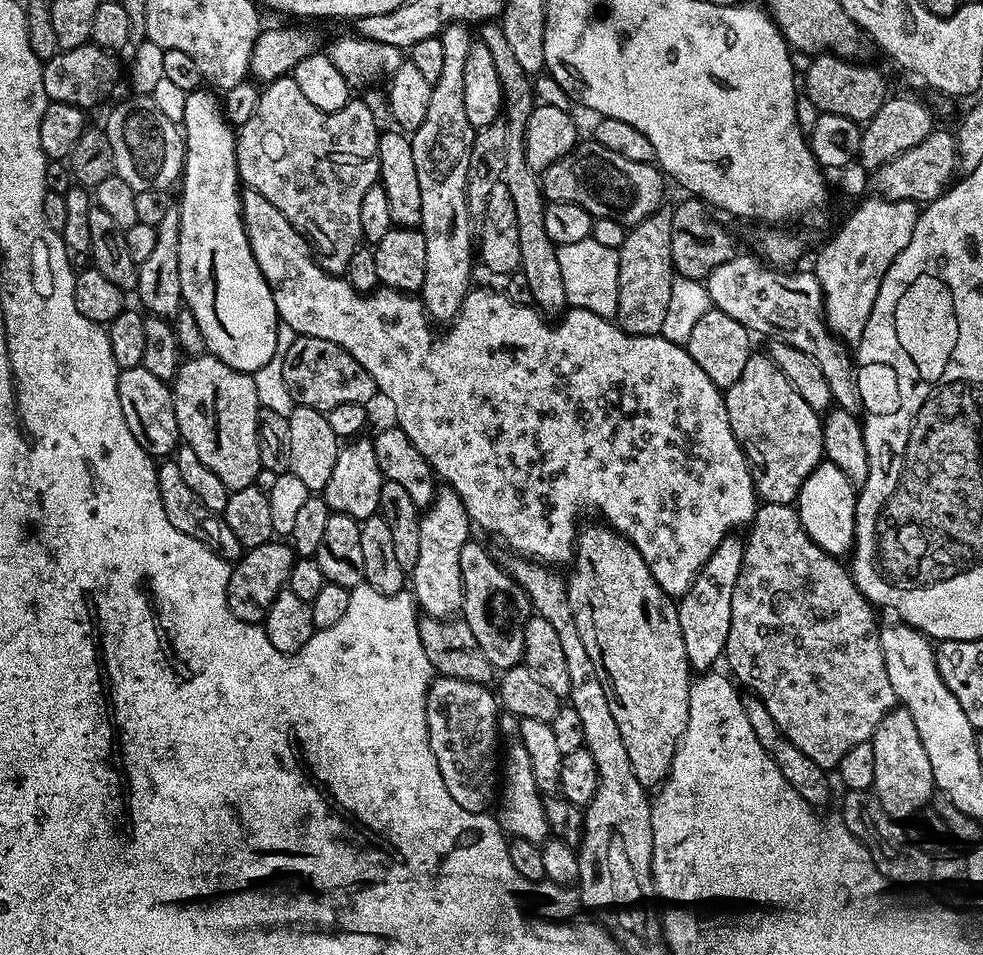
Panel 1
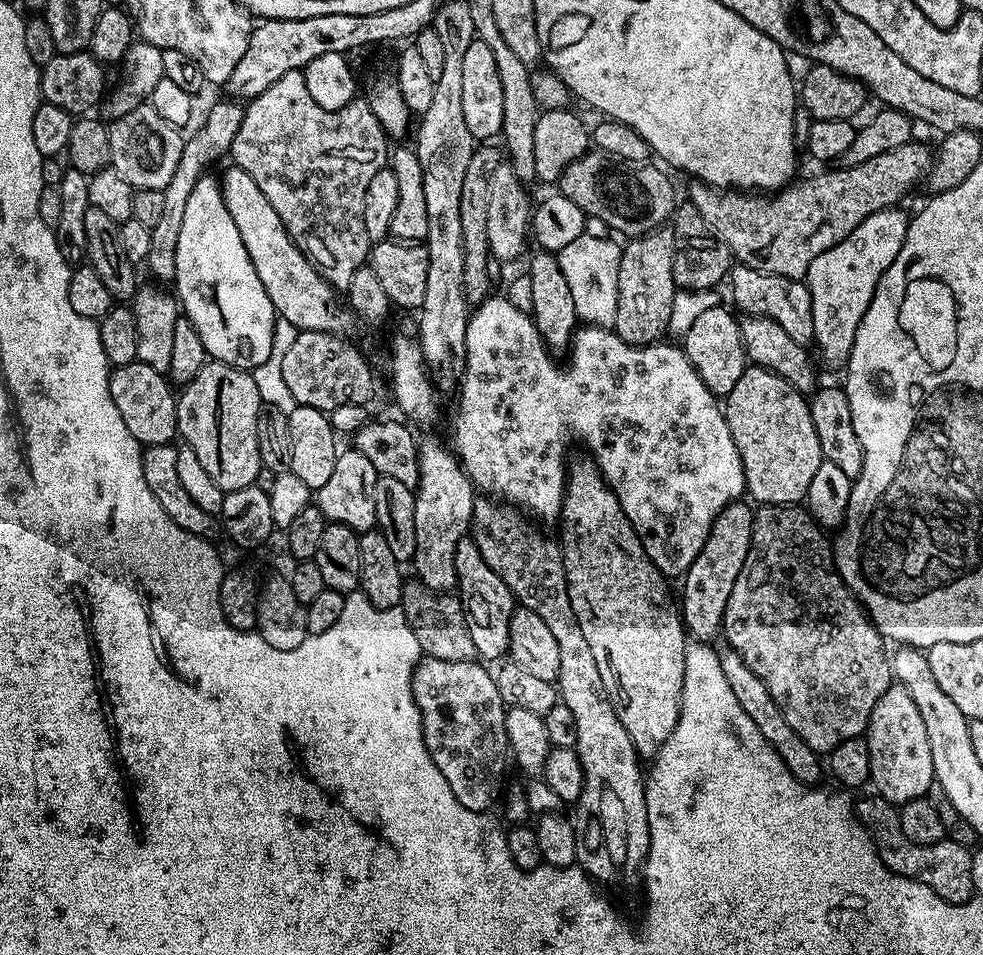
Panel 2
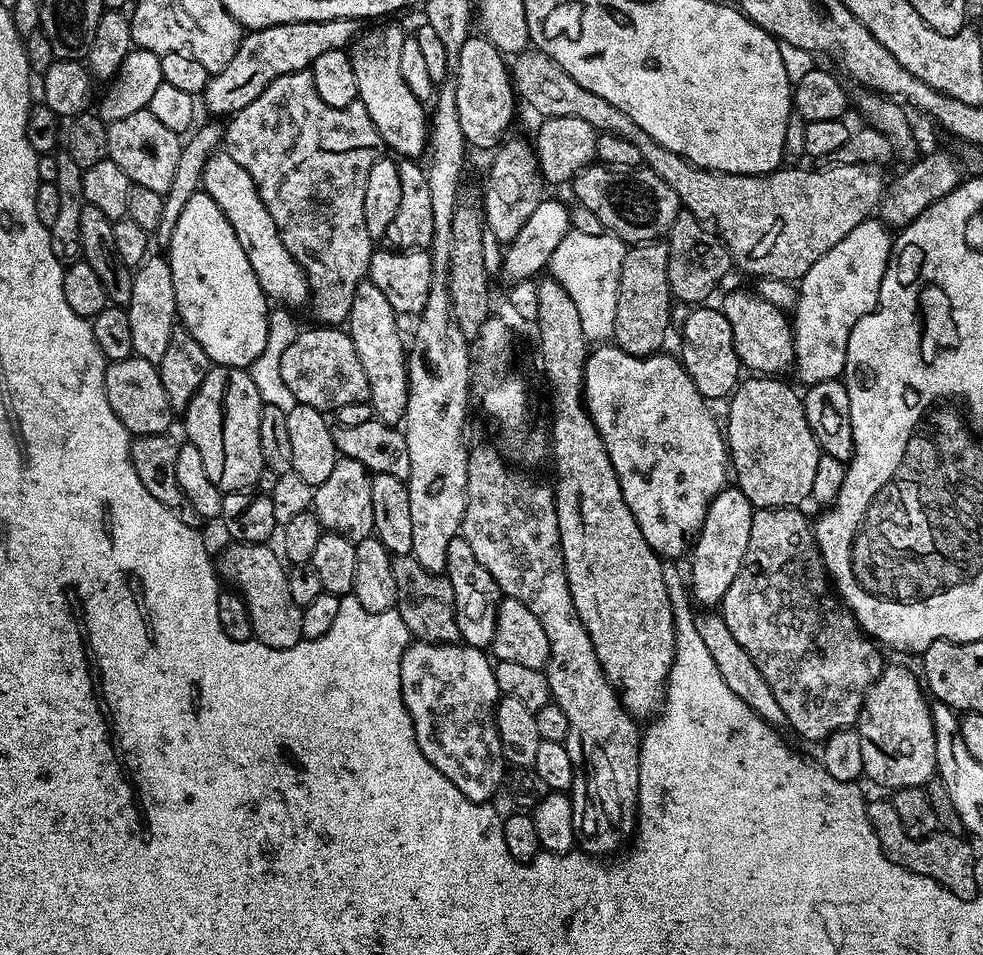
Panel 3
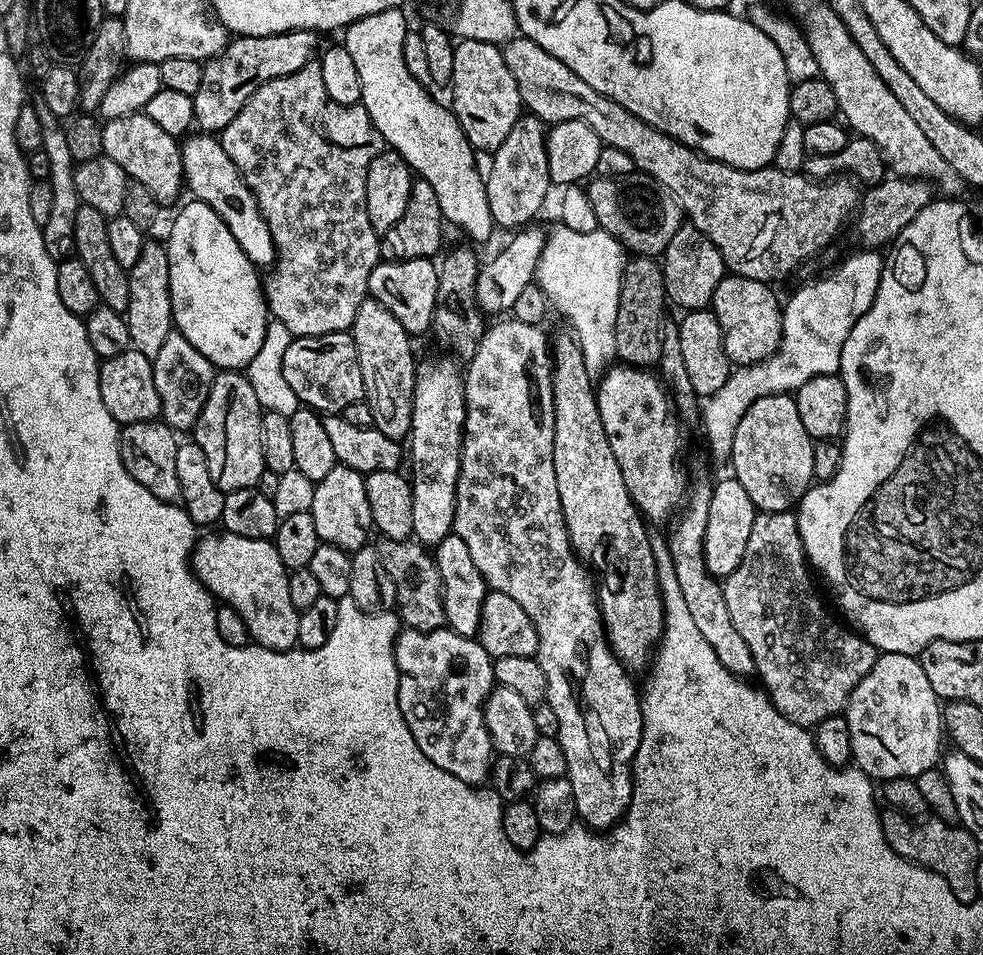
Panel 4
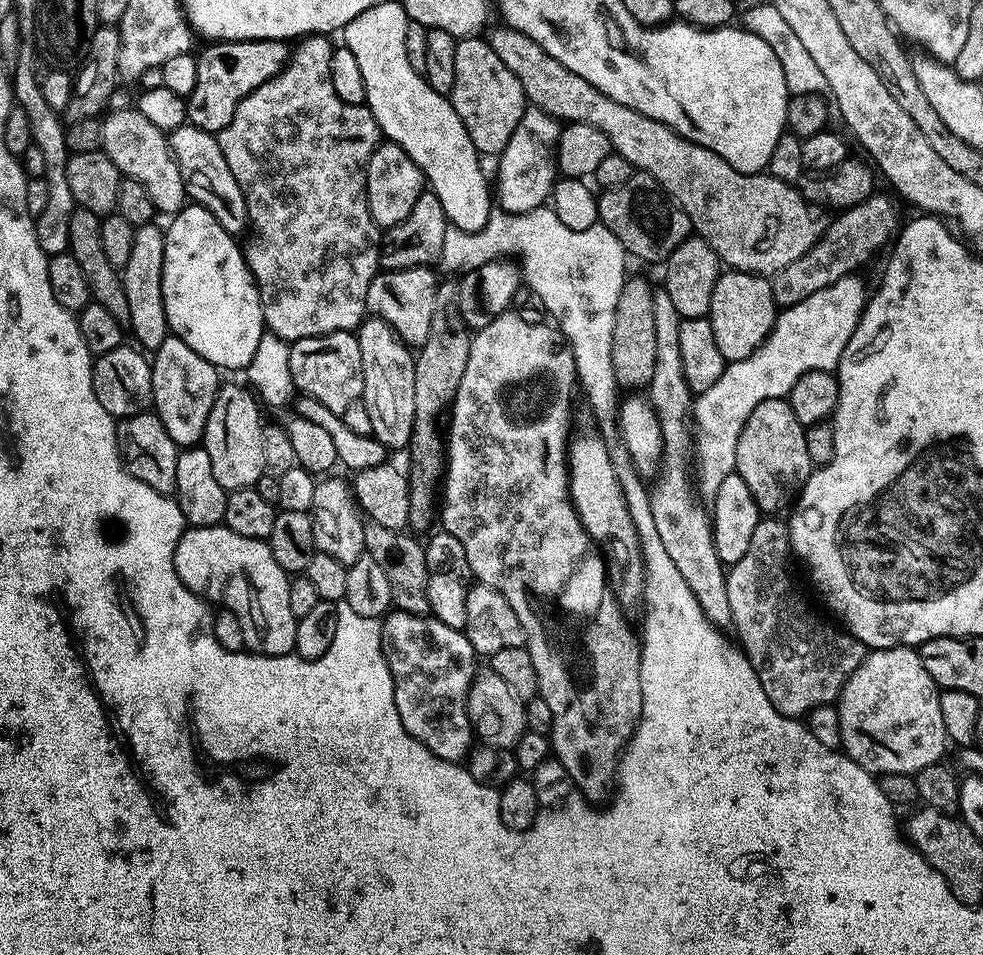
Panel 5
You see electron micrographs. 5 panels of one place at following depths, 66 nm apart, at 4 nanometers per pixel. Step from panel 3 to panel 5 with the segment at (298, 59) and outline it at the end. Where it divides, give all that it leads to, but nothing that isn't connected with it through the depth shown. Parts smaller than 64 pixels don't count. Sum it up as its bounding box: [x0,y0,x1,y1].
[187,40,290,134]

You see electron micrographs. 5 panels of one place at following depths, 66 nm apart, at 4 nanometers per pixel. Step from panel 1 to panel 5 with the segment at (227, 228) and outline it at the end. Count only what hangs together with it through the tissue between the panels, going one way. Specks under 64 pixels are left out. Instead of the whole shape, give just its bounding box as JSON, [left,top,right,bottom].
[162,203,266,370]

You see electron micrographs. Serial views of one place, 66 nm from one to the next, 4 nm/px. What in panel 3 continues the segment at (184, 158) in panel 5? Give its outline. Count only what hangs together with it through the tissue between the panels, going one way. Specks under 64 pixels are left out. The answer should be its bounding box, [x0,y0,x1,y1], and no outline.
[202,150,310,310]

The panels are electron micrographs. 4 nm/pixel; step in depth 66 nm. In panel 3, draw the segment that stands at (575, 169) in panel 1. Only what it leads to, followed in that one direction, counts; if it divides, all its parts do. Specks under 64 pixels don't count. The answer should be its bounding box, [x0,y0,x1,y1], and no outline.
[570,162,682,246]

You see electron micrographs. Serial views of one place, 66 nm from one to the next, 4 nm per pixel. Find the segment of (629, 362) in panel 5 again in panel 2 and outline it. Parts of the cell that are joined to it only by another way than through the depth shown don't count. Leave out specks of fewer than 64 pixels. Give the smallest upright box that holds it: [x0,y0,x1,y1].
[614,226,678,348]

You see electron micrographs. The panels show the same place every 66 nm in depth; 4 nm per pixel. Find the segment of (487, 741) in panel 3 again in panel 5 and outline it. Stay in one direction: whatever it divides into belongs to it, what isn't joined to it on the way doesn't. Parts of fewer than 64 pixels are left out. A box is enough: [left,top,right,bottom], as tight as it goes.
[380,610,478,764]

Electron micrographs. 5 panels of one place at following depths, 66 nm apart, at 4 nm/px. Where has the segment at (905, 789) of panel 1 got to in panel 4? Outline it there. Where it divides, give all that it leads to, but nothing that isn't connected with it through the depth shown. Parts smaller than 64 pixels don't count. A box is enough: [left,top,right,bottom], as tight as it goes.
[844,652,945,782]

